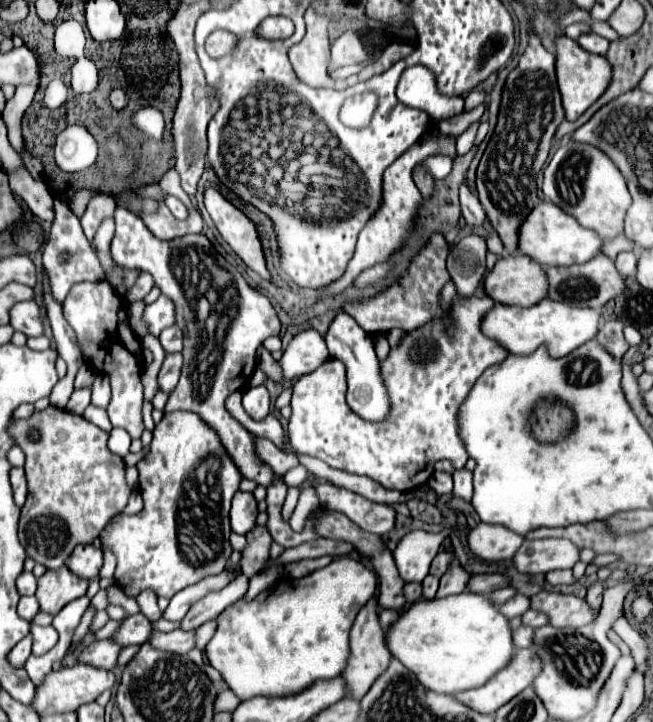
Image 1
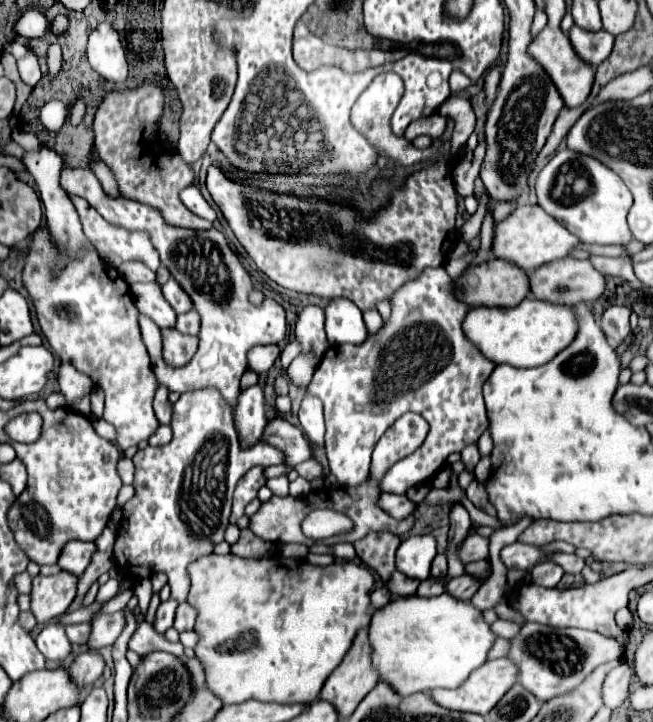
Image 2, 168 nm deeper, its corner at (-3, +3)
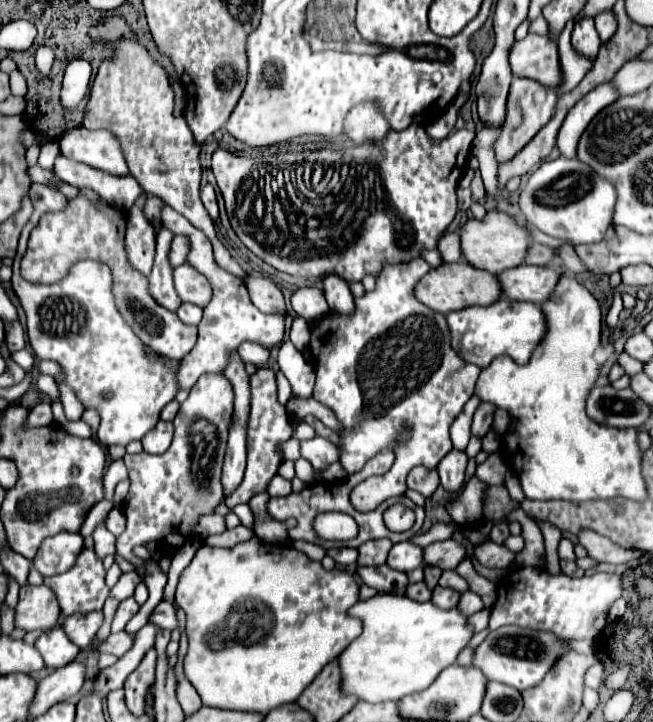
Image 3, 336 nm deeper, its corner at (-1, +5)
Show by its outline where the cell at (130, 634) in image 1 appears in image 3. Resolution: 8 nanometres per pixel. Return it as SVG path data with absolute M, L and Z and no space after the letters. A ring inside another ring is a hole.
M88 612L88 614L72 614L66 616L62 622L64 632L68 634L68 638L72 638L72 642L76 642L76 646L80 648L90 648L96 640L96 632L104 622L104 614L102 612Z

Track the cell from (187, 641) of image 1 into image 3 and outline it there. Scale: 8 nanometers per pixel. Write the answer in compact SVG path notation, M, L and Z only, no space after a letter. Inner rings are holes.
M118 632L118 634L110 634L104 644L94 642L94 648L96 648L98 652L108 652L108 654L122 656L122 654L126 654L126 652L132 648L132 644L134 644L134 634Z

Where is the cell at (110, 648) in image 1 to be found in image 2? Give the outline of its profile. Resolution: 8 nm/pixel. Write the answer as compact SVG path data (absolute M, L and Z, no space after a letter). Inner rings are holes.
M82 652L74 658L74 662L68 668L70 676L74 676L74 684L80 688L92 686L104 672L104 658L100 652Z

